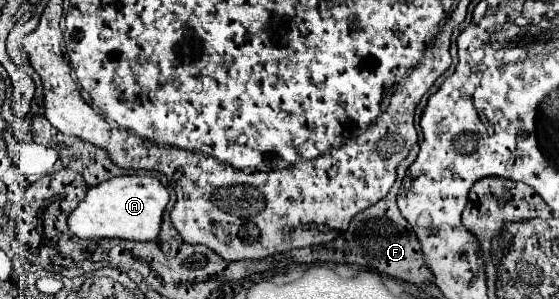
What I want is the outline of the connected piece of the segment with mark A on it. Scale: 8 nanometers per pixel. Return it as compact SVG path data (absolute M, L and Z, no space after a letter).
M119 175L87 189L85 199L67 217L69 229L81 239L119 237L129 241L153 241L161 229L163 209L169 193L151 175Z

